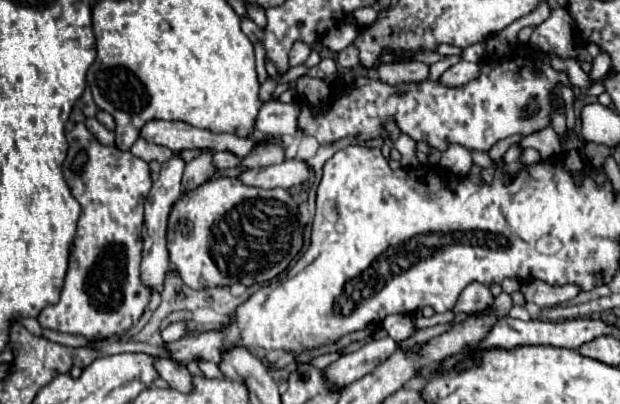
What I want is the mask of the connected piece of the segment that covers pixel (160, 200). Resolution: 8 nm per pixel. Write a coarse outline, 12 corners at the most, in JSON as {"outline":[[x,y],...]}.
{"outline":[[185,160],[163,162],[145,200],[141,280],[161,290],[167,220],[181,198]]}

